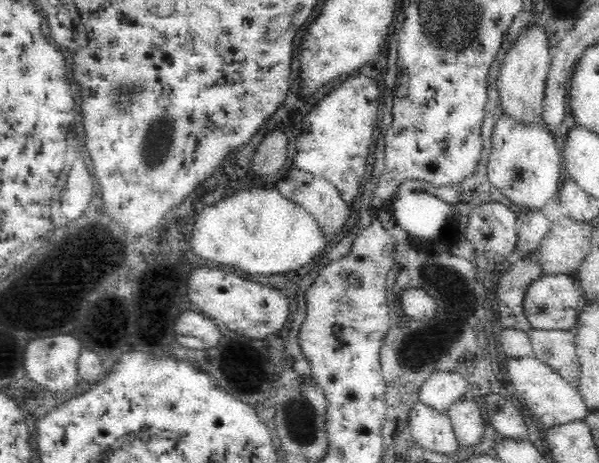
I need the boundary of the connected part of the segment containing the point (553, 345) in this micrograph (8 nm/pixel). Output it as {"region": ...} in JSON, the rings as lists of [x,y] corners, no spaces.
{"region":[[[532,328],[527,334],[535,349],[534,357],[548,364],[561,378],[578,389],[582,370],[575,346],[575,331]]]}

